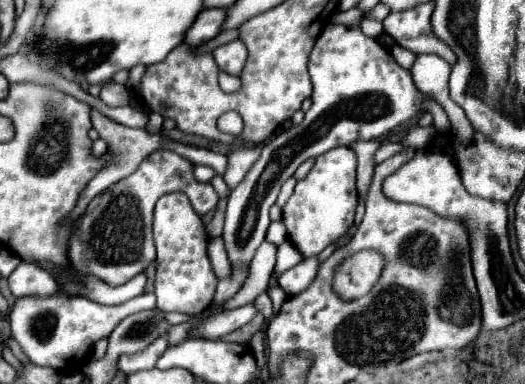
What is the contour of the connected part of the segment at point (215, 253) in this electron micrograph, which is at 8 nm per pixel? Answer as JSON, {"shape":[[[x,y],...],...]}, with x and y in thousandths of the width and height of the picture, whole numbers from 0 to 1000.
{"shape":[[[413,617],[398,628],[394,659],[398,661],[413,724],[421,729],[421,724],[436,719],[440,711],[440,688],[423,617]]]}

